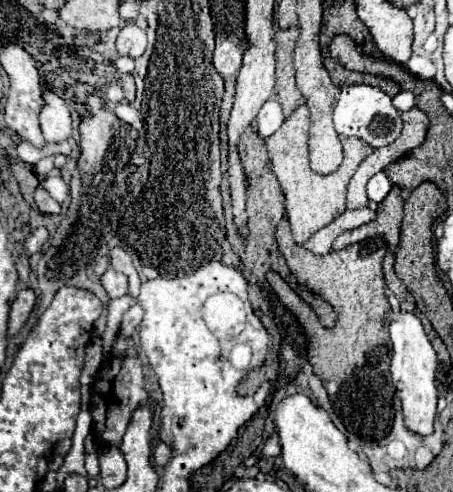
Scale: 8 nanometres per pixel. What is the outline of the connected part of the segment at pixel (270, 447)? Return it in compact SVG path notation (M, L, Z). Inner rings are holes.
M270 434L270 438L264 442L262 456L268 456L268 458L280 456L280 442L278 442L278 436L276 434Z

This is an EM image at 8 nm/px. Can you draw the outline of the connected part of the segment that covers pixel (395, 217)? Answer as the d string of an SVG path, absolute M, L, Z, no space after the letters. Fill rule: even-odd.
M392 186L392 190L388 192L388 196L378 204L378 218L370 224L364 224L360 228L348 230L344 234L340 234L332 248L334 250L342 250L348 244L360 242L364 238L372 238L372 236L382 236L388 244L388 250L394 254L396 246L398 246L398 238L400 238L400 222L402 222L402 198L400 198L400 188Z

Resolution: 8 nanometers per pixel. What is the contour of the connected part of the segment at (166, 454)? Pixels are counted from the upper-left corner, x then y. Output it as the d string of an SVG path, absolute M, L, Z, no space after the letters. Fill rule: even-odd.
M160 442L156 446L156 450L154 450L154 462L156 462L156 466L166 466L168 458L170 458L170 448L168 448L168 444Z

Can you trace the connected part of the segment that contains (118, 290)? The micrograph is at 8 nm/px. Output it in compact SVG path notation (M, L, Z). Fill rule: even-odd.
M108 268L102 276L100 276L100 282L104 286L104 290L108 292L110 298L120 298L126 294L126 286L128 286L128 280L124 274Z

